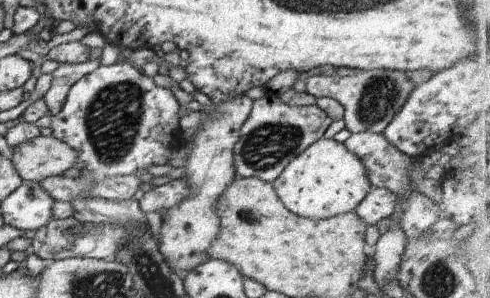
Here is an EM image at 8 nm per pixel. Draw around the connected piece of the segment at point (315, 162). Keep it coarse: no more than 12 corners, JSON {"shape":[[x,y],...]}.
{"shape":[[324,138],[271,185],[310,219],[355,212],[373,188],[362,161]]}

